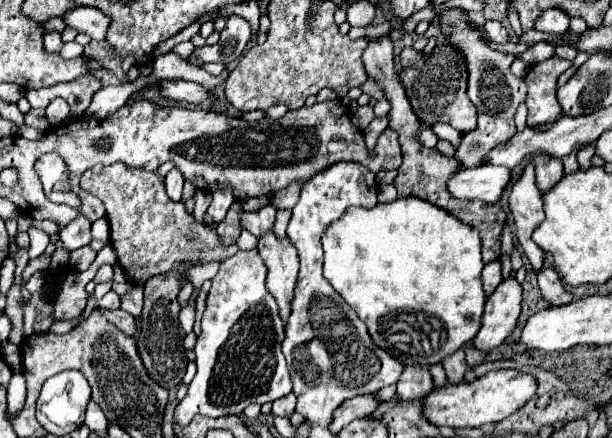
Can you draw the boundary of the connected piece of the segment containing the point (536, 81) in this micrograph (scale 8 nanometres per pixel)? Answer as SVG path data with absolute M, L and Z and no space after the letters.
M551 56L549 60L537 62L535 66L529 68L527 72L527 126L537 128L543 124L553 124L561 116L561 106L555 98L555 84L557 78L572 66L569 60Z

